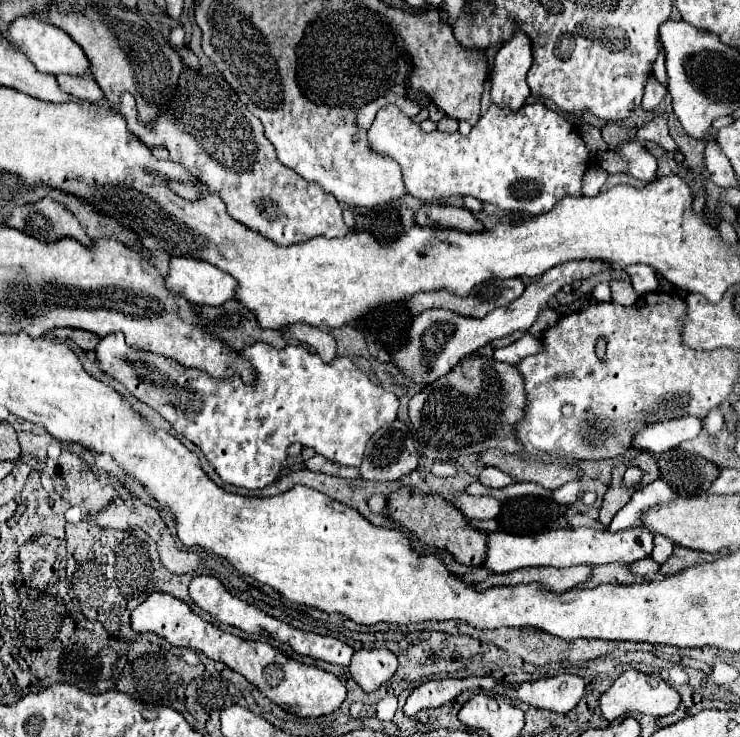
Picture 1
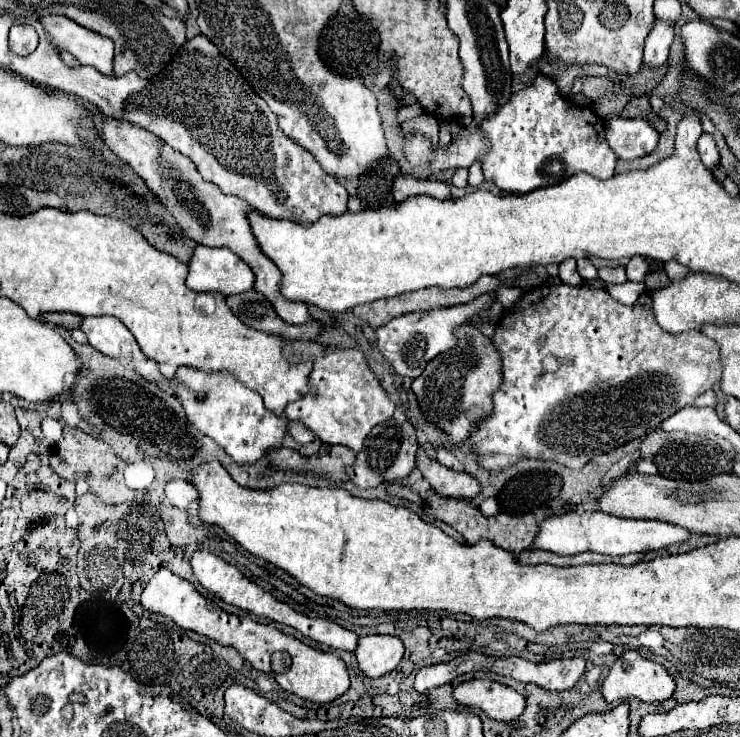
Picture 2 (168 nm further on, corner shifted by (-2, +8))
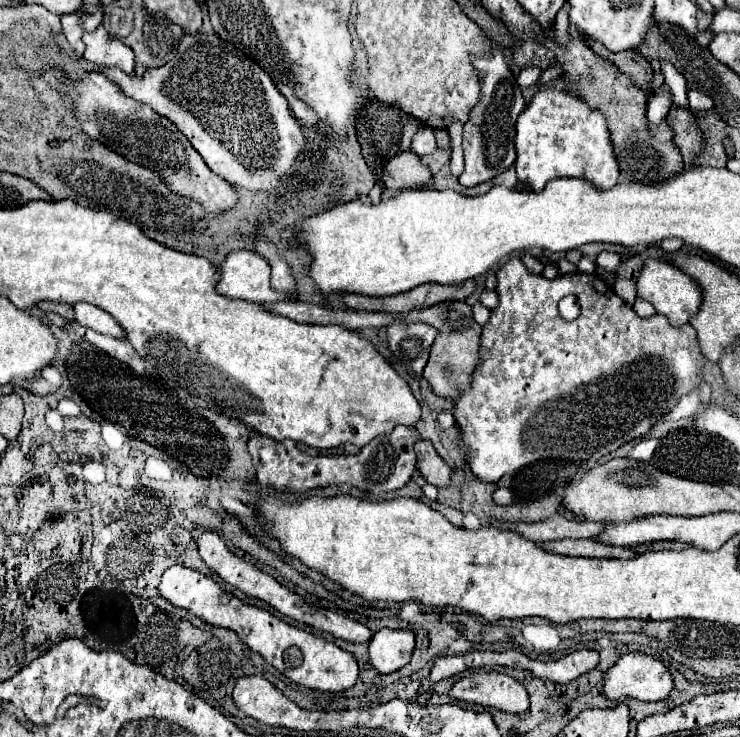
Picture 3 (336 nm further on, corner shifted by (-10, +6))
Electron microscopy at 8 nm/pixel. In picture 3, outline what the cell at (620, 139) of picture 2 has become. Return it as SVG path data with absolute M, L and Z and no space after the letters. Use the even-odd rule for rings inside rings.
M656 94L656 96L648 102L646 118L648 118L650 128L658 128L658 124L666 118L670 106L672 106L672 102L670 102L670 96L668 96L668 94L662 94L662 96Z

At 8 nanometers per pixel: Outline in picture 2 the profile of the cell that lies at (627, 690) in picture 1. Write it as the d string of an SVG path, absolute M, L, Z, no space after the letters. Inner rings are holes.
M636 650L624 652L614 662L614 666L610 668L608 676L602 682L602 694L604 694L606 702L614 702L614 700L622 700L622 698L638 698L642 702L662 702L672 696L674 688L676 688L674 678L666 672L666 668L662 664L642 658Z

